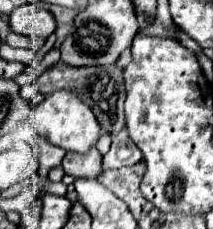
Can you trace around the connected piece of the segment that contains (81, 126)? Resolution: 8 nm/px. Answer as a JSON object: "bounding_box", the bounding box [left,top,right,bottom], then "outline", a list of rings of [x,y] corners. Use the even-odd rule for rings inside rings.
{"bounding_box":[31,90,101,154],"outline":[[[59,90],[51,96],[45,96],[45,100],[33,108],[31,122],[35,124],[39,136],[43,136],[47,142],[51,142],[53,146],[59,146],[67,152],[85,154],[91,146],[95,146],[95,142],[101,136],[101,126],[99,126],[97,116],[93,114],[93,110],[77,94],[73,94],[69,90]]]}

